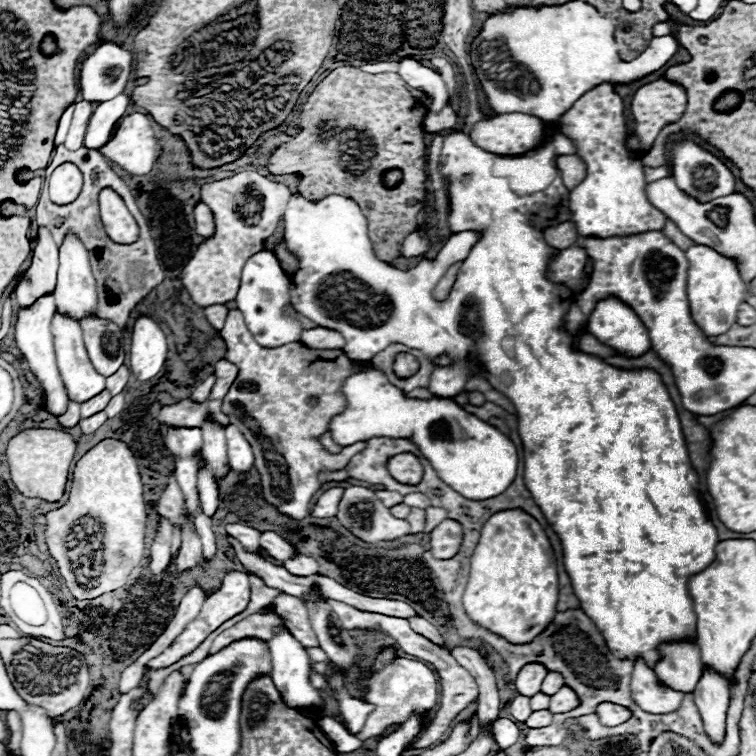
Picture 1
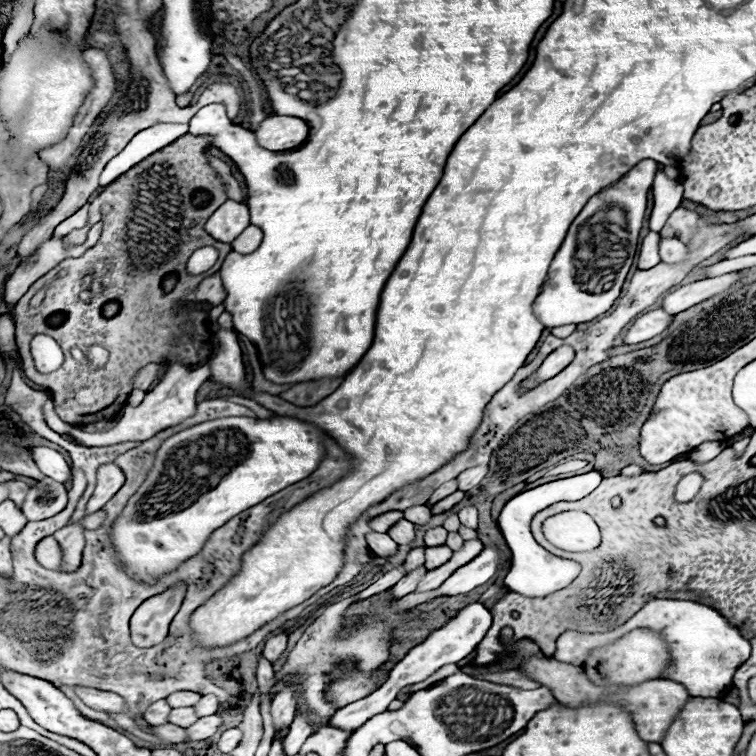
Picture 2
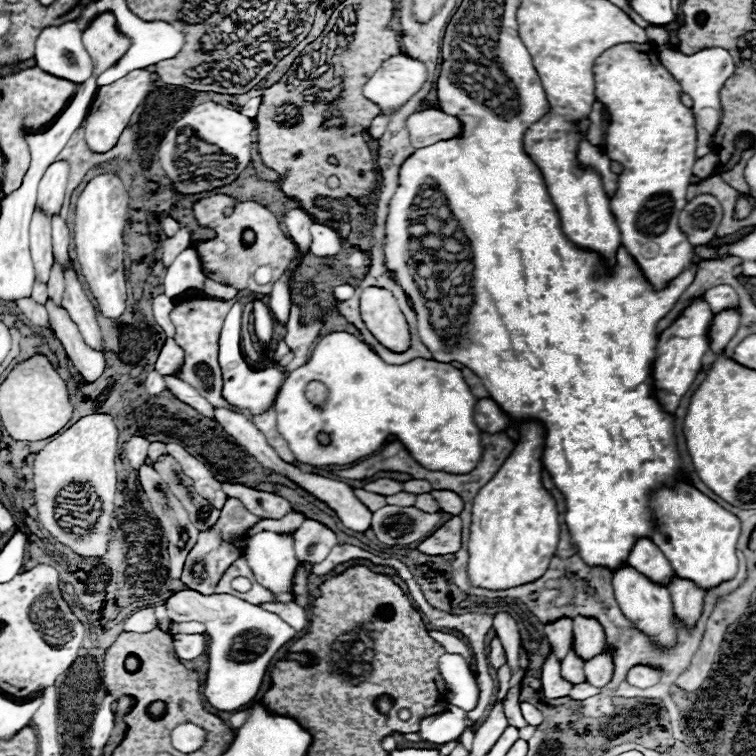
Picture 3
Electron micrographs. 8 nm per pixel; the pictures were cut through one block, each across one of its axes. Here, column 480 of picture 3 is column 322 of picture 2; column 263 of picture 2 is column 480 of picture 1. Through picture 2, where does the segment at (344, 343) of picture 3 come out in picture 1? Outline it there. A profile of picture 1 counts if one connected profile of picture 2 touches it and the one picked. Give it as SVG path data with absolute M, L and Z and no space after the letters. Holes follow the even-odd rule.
M376 368L350 376L342 388L348 406L344 414L332 418L330 424L332 436L338 444L350 446L354 442L366 442L372 436L412 438L442 482L472 500L494 498L514 482L518 470L518 452L514 442L496 426L462 410L456 402L446 398L406 400L404 394Z

